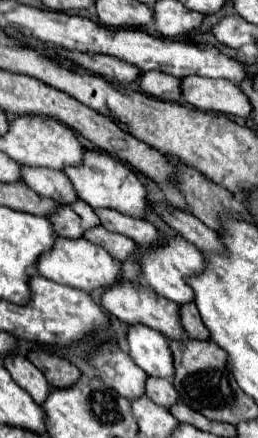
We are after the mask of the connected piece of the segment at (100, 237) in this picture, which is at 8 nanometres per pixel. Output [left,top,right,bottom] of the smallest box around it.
[83,226,135,262]

